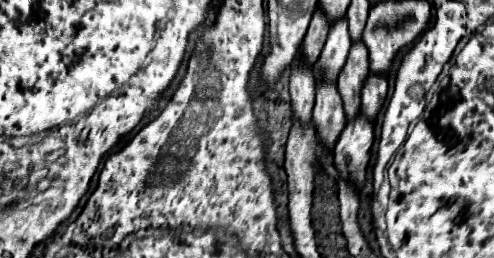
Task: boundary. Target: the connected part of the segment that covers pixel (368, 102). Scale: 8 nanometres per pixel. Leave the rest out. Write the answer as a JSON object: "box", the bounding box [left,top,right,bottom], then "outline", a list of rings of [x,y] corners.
{"box":[362,72,388,120],"outline":[[[370,72],[368,78],[364,80],[364,86],[362,86],[362,110],[370,120],[374,120],[378,110],[382,108],[386,92],[388,92],[386,76]]]}

